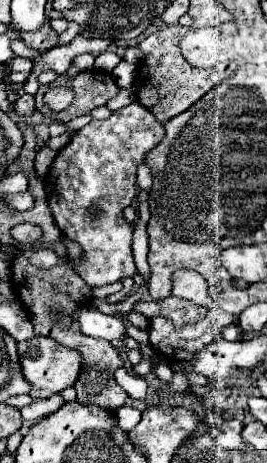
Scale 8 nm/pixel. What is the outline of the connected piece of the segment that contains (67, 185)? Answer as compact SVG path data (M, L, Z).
M132 103L104 121L92 119L76 131L66 147L62 147L46 175L48 207L60 231L82 247L80 261L72 263L60 257L60 265L76 271L90 287L108 285L122 277L134 277L136 265L132 257L132 225L126 223L122 211L136 197L136 171L144 155L164 137L164 125L140 103Z

